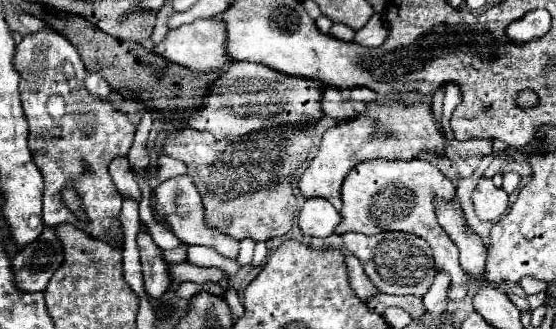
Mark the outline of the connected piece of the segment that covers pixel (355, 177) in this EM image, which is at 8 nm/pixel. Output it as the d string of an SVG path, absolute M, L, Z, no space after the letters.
M374 159L360 163L354 171L348 173L342 185L342 217L344 221L338 225L336 233L366 233L376 235L378 229L382 231L408 231L422 237L436 261L436 269L450 275L450 291L448 299L464 299L466 297L466 283L474 277L468 271L462 271L458 261L458 247L446 235L446 231L436 221L434 213L434 199L452 199L456 197L456 189L450 179L446 179L436 167L426 161L386 161Z

